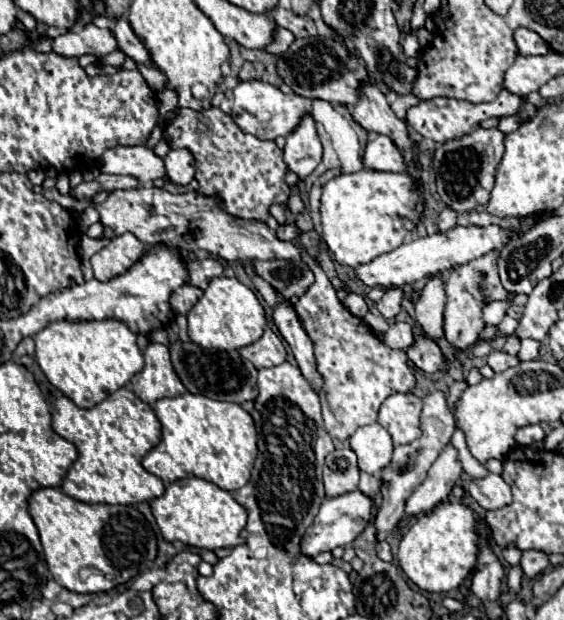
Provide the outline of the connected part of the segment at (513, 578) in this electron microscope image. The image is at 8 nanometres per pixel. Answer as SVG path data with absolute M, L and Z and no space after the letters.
M513 565L511 571L509 571L509 575L507 575L507 583L509 583L509 589L513 593L517 593L521 589L521 575L523 575L521 565Z

